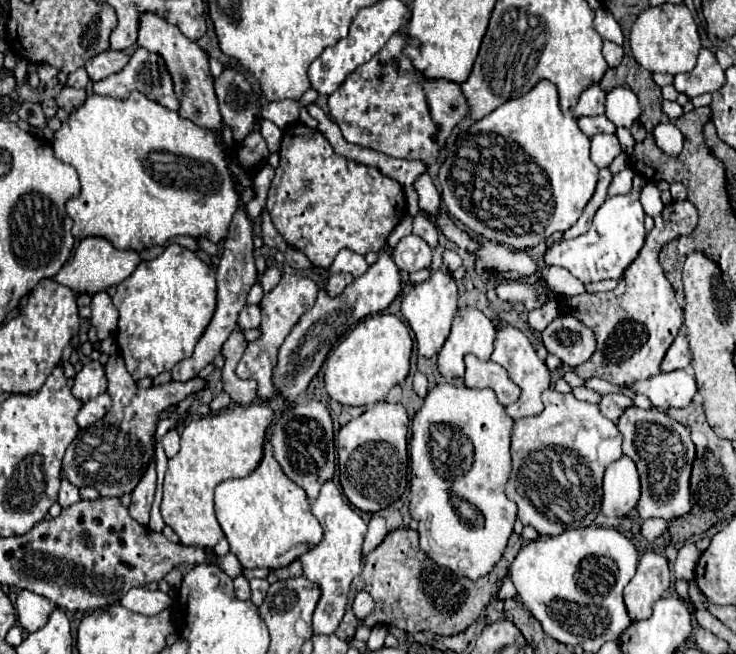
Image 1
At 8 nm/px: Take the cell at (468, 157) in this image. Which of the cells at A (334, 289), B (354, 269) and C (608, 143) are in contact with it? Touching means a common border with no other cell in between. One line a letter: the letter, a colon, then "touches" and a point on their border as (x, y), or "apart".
A: apart
B: apart
C: touches (590, 155)

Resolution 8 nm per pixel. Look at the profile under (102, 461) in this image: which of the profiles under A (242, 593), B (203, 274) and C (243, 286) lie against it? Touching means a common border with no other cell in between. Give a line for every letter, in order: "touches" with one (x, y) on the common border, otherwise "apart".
A: apart
B: touches (125, 366)
C: touches (186, 380)

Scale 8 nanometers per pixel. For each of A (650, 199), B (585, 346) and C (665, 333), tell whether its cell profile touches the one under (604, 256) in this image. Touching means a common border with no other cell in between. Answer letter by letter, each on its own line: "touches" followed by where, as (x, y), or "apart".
A: touches (641, 205)
B: apart
C: touches (635, 257)

